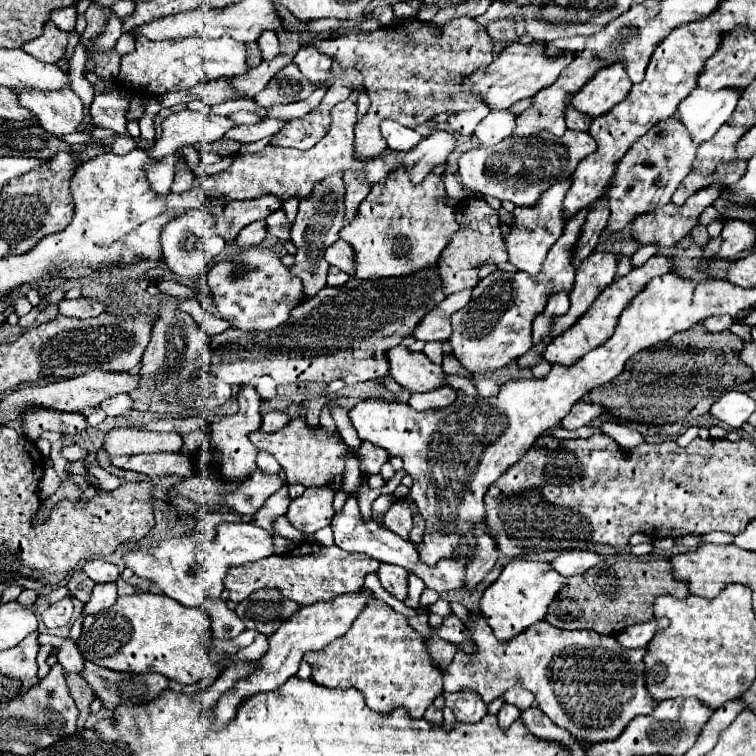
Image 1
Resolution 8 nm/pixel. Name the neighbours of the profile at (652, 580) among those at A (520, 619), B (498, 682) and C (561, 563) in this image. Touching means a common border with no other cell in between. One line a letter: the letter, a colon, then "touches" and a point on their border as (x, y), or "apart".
A: touches (555, 597)
B: touches (577, 629)
C: touches (587, 570)

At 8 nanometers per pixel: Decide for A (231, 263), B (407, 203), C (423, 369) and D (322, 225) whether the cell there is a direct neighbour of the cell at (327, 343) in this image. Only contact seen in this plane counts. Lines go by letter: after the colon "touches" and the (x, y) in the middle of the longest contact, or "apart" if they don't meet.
A: touches (272, 329)
B: touches (395, 275)
C: touches (387, 358)
D: touches (316, 293)

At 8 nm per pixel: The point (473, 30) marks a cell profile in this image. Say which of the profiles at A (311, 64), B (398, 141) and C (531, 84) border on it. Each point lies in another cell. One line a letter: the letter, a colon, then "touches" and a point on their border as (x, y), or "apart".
A: touches (322, 51)
B: touches (395, 121)
C: touches (474, 74)

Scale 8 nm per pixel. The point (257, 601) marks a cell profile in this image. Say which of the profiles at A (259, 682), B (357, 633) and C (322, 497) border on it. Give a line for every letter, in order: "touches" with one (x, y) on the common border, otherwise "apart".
A: touches (285, 622)
B: apart
C: apart

